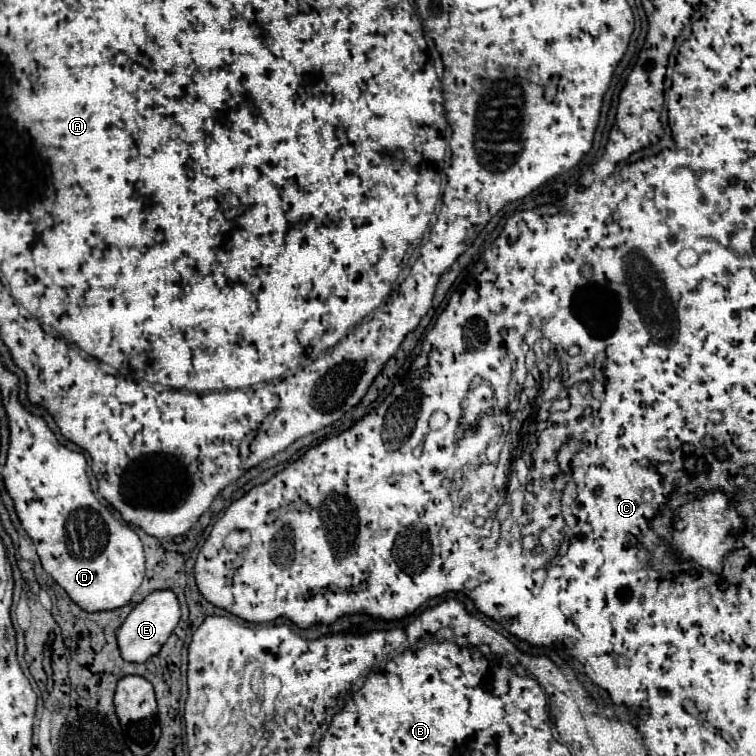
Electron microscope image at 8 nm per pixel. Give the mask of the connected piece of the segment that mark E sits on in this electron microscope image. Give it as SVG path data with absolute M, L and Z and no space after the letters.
M171 590L151 592L143 602L139 602L129 612L129 616L125 618L125 622L121 624L117 632L117 646L119 646L123 660L137 662L137 664L147 662L151 656L155 656L161 650L161 646L167 642L169 634L173 632L179 620L181 620L181 610L179 610L179 602L175 594Z

